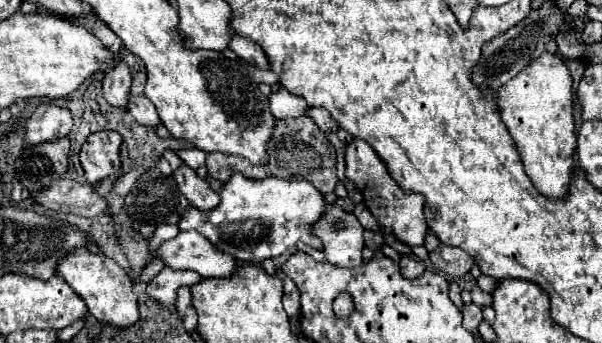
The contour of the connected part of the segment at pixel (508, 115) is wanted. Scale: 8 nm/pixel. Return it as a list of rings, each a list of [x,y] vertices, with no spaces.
[[[549,51],[533,59],[513,81],[507,81],[497,93],[497,107],[507,125],[525,173],[545,197],[565,197],[575,157],[575,123],[573,123],[573,79],[565,61]]]

